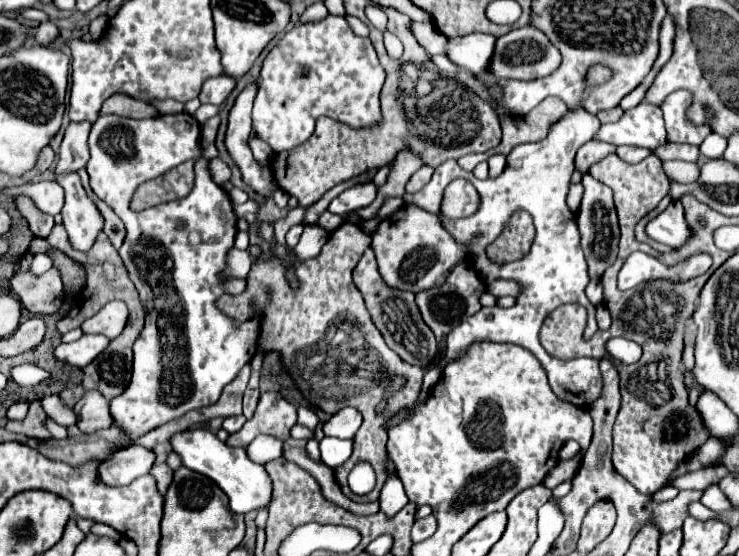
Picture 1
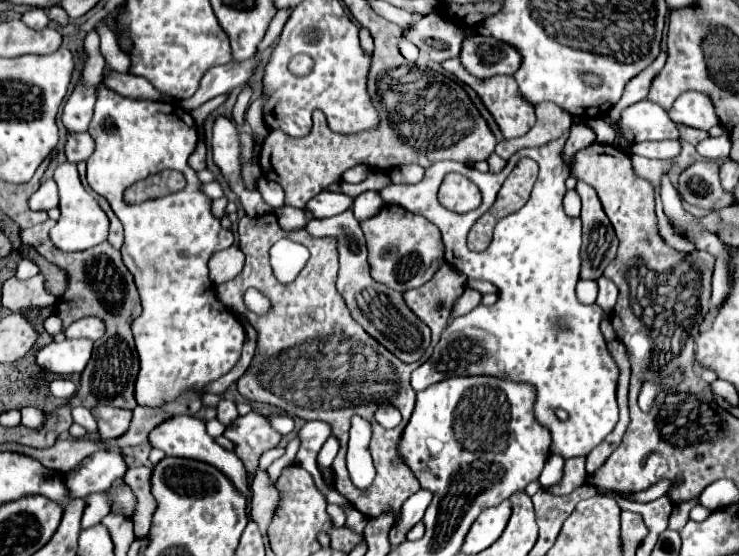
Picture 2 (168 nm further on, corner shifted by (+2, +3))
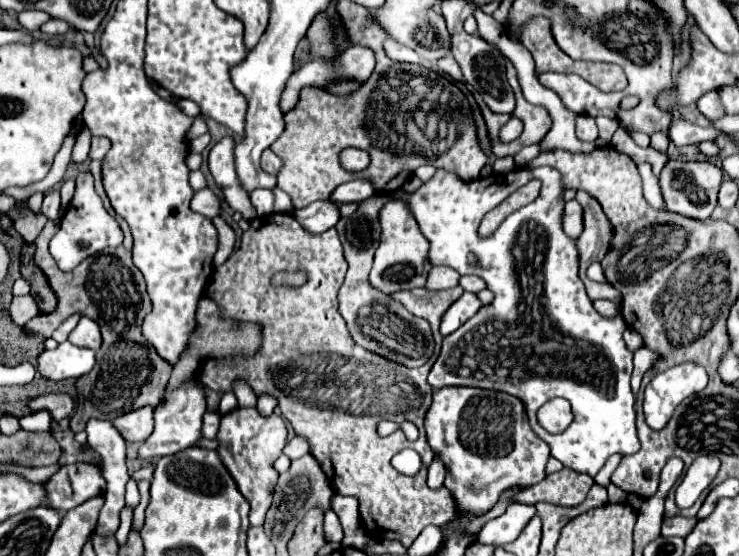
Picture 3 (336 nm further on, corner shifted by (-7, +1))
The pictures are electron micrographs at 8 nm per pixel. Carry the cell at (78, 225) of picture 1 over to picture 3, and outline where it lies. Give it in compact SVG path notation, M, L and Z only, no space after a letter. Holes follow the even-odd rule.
M80 173L76 177L76 193L70 201L68 211L60 219L60 229L50 241L50 255L54 257L60 271L72 271L80 265L86 257L102 251L104 247L118 247L122 245L122 229L116 219L104 209L102 199L94 189L94 177L90 173Z

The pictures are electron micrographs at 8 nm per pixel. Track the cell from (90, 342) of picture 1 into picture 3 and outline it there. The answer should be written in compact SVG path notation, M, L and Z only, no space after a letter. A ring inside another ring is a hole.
M70 341L60 343L52 351L42 351L38 357L36 371L52 381L64 379L78 379L90 371L94 365L96 355L90 349L82 349L72 345Z

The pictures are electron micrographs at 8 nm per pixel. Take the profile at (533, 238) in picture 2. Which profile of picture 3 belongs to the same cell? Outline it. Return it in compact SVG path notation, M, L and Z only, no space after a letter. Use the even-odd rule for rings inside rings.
M520 167L506 175L480 177L472 183L464 183L462 179L456 179L456 175L452 175L450 171L438 169L436 175L412 195L404 193L402 189L392 195L410 203L420 231L430 243L428 259L432 265L448 265L456 269L460 275L478 275L494 293L494 301L488 307L482 307L458 331L444 337L442 353L428 375L428 383L434 389L448 385L468 385L504 391L508 395L518 397L526 407L530 427L542 441L548 443L552 457L562 461L568 469L576 473L586 473L594 479L610 455L632 455L640 449L634 423L634 395L630 389L632 353L626 349L622 339L622 333L626 329L626 321L622 319L622 315L614 319L604 319L592 307L584 291L584 283L578 277L576 241L568 239L568 235L564 235L560 227L560 213L564 213L562 193L564 187L556 169L538 167L534 171L528 171ZM532 177L540 177L544 181L540 195L532 203L510 213L490 237L480 237L478 225L482 217L494 207L498 207L504 201L504 197L512 195L518 187L528 183ZM554 331L560 331L568 339L554 339ZM552 397L568 399L574 413L574 427L568 427L560 435L550 435L536 421L538 407Z

